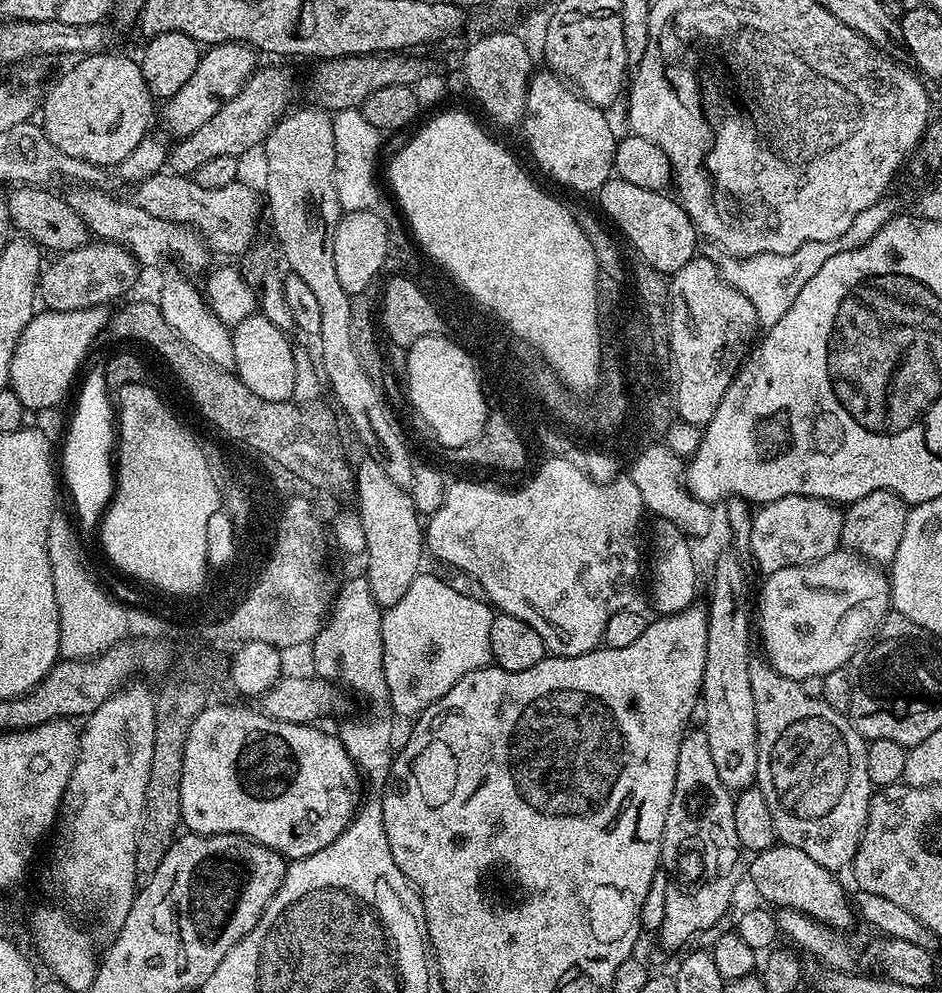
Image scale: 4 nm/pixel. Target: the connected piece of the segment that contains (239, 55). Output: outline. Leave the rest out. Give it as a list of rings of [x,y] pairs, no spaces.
[[[239,42],[211,45],[201,55],[198,70],[194,70],[193,76],[184,83],[182,90],[163,101],[161,108],[164,109],[161,112],[159,109],[158,112],[159,123],[160,120],[164,123],[165,130],[172,138],[194,134],[198,126],[210,122],[210,118],[214,118],[214,114],[218,114],[218,110],[222,110],[222,106],[226,106],[226,102],[230,102],[230,98],[234,98],[238,90],[242,90],[244,83],[258,67],[255,55],[257,53],[249,45]]]

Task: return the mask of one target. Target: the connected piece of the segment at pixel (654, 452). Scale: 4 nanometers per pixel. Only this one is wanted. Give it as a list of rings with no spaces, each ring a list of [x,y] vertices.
[[[655,442],[637,453],[630,464],[630,475],[634,486],[638,486],[638,494],[642,494],[642,502],[653,517],[668,520],[688,538],[704,536],[712,528],[713,509],[709,505],[695,500],[688,493],[684,482],[685,461],[672,452],[664,442]]]

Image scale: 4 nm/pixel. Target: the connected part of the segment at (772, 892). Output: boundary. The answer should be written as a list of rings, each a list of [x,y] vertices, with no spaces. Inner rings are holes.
[[[775,843],[772,847],[755,853],[751,857],[752,865],[747,865],[746,876],[752,879],[756,892],[763,903],[776,908],[793,908],[828,928],[845,930],[854,921],[854,908],[850,903],[850,896],[844,893],[839,884],[837,873],[829,868],[818,866],[814,858],[806,858],[803,850],[794,850],[789,844]]]

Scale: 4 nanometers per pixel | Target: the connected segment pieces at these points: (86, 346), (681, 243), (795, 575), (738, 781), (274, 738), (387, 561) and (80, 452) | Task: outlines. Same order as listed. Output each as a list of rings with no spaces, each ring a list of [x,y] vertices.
[[[107,307],[83,308],[69,312],[49,312],[40,310],[33,315],[32,320],[22,330],[22,338],[18,338],[18,346],[14,346],[14,358],[10,361],[10,387],[18,399],[22,401],[25,410],[32,408],[56,408],[64,400],[80,363],[88,356],[92,343],[100,336],[100,331],[110,324],[110,312]]]
[[[619,178],[608,180],[600,187],[600,208],[616,223],[615,231],[625,236],[637,248],[639,259],[645,260],[654,270],[671,274],[682,270],[686,262],[697,255],[698,233],[690,214],[680,205],[679,199],[672,200],[663,191],[655,192],[646,186],[633,186]]]
[[[837,550],[826,554],[826,558],[815,560],[813,564],[803,564],[802,566],[790,566],[786,570],[778,570],[777,572],[769,572],[763,577],[764,585],[760,588],[760,601],[754,604],[754,624],[758,629],[758,640],[764,643],[763,655],[774,670],[778,670],[778,674],[782,674],[791,680],[799,680],[808,682],[811,676],[823,678],[826,674],[830,674],[830,670],[838,670],[845,667],[851,661],[857,652],[861,651],[879,633],[881,624],[884,623],[885,616],[889,615],[890,605],[892,602],[892,585],[889,577],[884,576],[877,565],[859,557],[854,552],[847,550]]]
[[[735,551],[724,552],[716,560],[712,568],[712,585],[708,588],[708,625],[706,626],[706,670],[702,674],[702,712],[704,708],[704,724],[702,731],[709,740],[711,757],[714,758],[715,769],[722,784],[733,794],[753,787],[756,783],[758,770],[758,730],[756,729],[756,715],[754,714],[754,694],[750,691],[750,670],[748,661],[754,640],[754,626],[748,596],[744,586],[744,570]]]
[[[209,703],[200,711],[198,718],[190,726],[186,734],[186,746],[182,754],[182,784],[180,786],[180,819],[183,827],[189,833],[198,836],[213,836],[214,834],[238,834],[258,842],[262,846],[272,848],[284,857],[285,861],[301,860],[310,854],[318,854],[326,846],[330,846],[346,830],[346,826],[352,817],[356,815],[356,809],[362,803],[360,796],[360,783],[362,777],[356,764],[350,758],[348,751],[342,746],[339,735],[323,732],[312,724],[295,724],[285,720],[270,718],[263,710],[256,712],[252,708],[227,708],[224,704]]]
[[[364,458],[360,465],[355,465],[355,488],[356,500],[360,503],[358,513],[366,534],[366,579],[370,594],[374,594],[374,602],[381,609],[389,608],[398,602],[398,598],[402,598],[402,594],[406,594],[406,590],[410,590],[410,582],[421,575],[420,559],[426,556],[422,520],[412,505],[411,495],[392,481],[390,474],[382,470],[377,460]]]
[[[99,361],[86,374],[84,382],[78,394],[76,408],[66,434],[64,444],[64,456],[62,464],[62,478],[70,490],[74,502],[74,514],[77,518],[79,527],[83,530],[95,531],[104,512],[107,511],[111,503],[112,494],[115,491],[115,473],[114,473],[114,449],[116,446],[116,416],[114,413],[114,404],[109,386],[106,382],[105,363]]]

